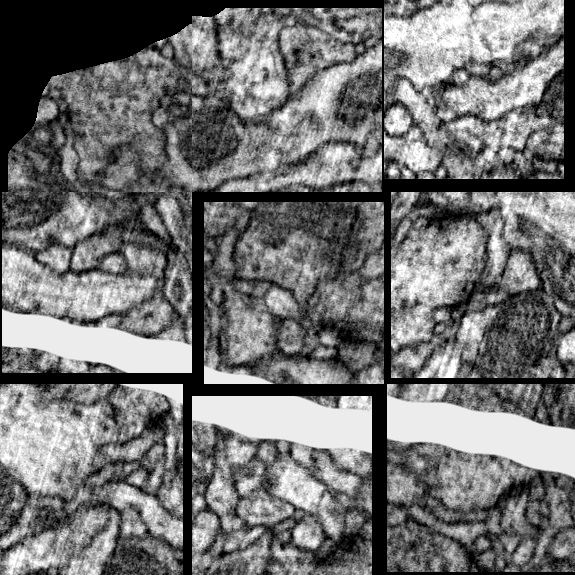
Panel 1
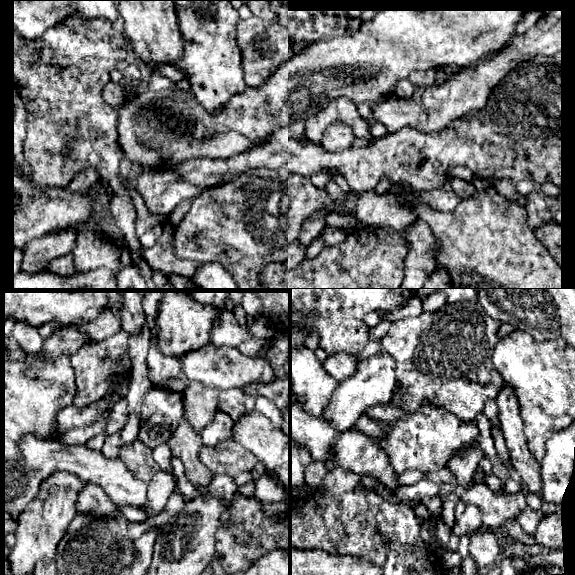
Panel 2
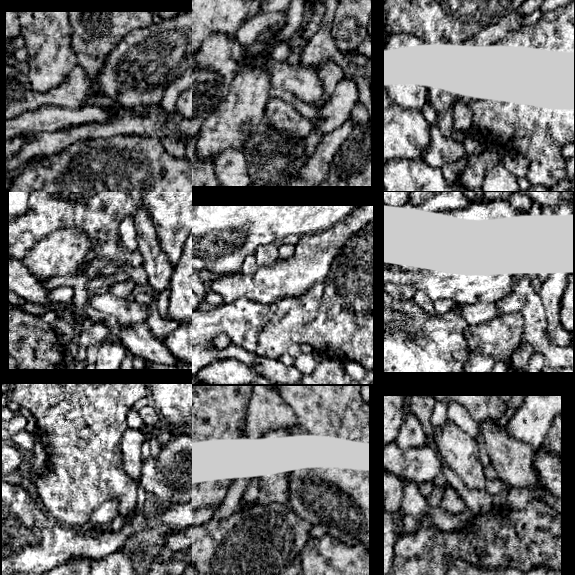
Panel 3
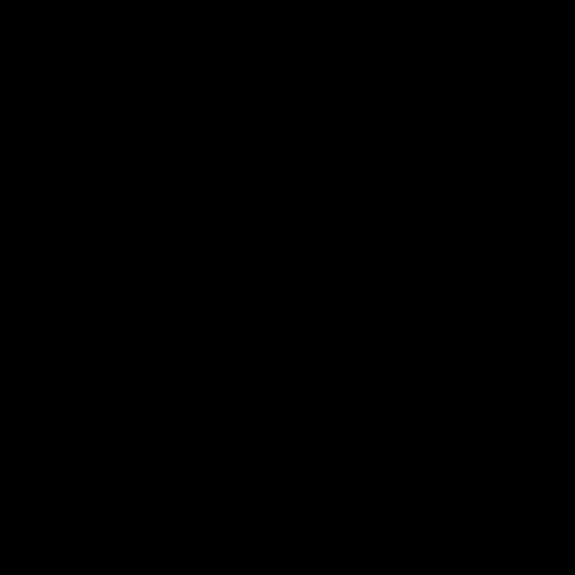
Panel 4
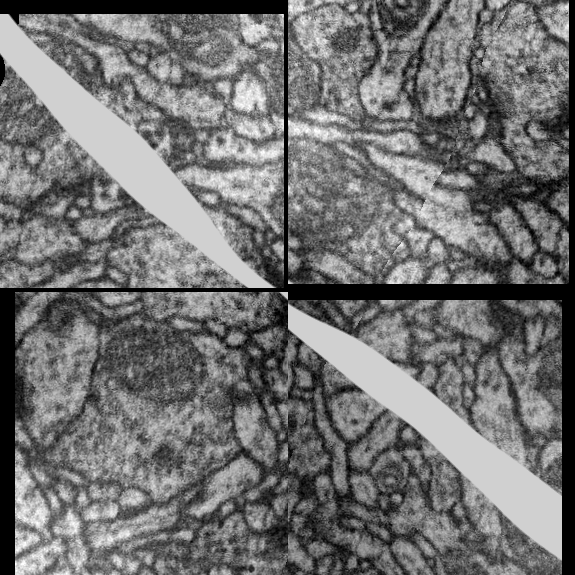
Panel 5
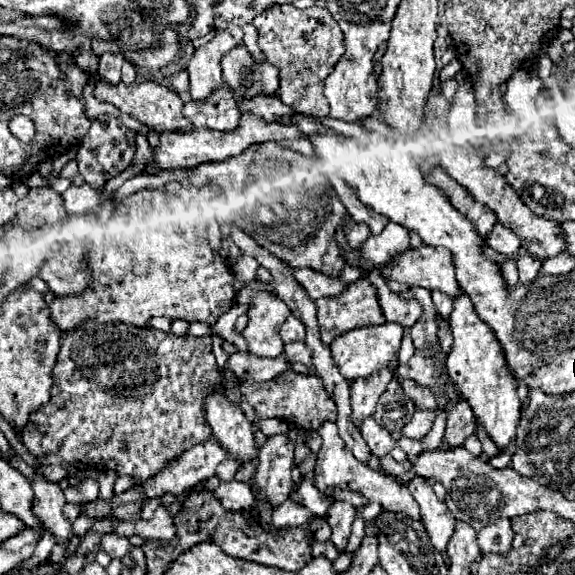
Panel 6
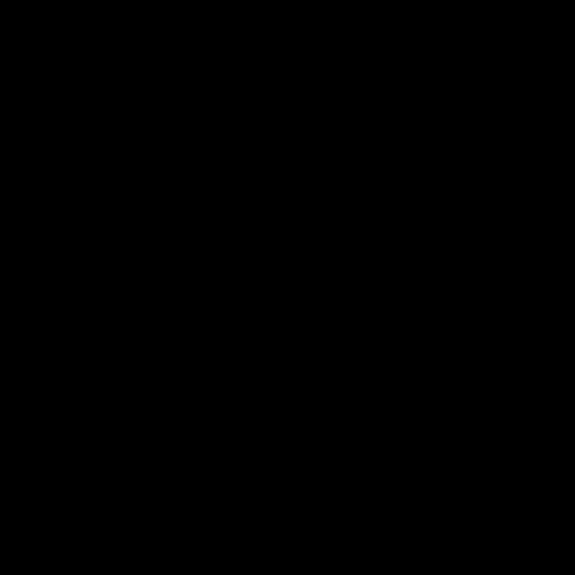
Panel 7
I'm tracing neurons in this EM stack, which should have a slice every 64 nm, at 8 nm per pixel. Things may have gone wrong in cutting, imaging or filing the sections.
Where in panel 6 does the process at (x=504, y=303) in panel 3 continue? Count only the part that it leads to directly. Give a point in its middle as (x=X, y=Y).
(x=407, y=313)

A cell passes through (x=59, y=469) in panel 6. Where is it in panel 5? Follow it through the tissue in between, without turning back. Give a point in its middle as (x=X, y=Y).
(x=66, y=493)

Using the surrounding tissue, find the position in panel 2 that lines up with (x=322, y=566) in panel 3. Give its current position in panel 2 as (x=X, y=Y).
(x=515, y=362)

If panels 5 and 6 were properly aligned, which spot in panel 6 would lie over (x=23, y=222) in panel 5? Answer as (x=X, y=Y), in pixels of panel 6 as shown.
(x=18, y=192)

